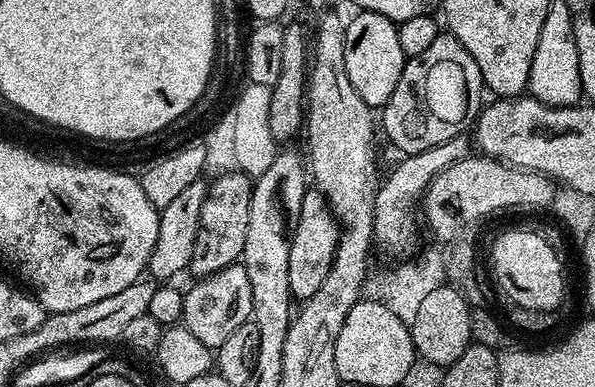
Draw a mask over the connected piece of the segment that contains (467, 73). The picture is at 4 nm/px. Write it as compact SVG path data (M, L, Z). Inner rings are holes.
M442 32L422 56L405 61L394 96L390 96L382 108L384 134L401 150L401 155L426 152L426 148L461 137L465 133L464 126L471 127L475 123L482 109L480 97L485 94L482 72L478 72L474 56L462 48L457 38Z

